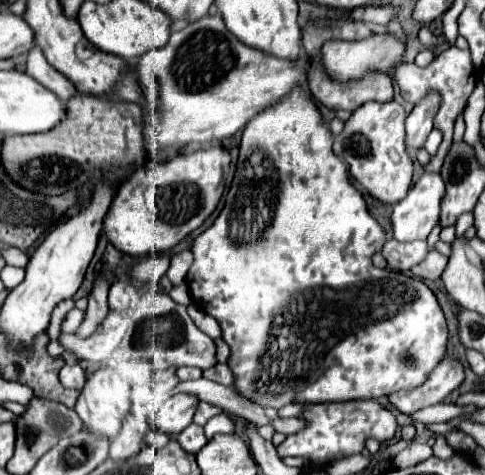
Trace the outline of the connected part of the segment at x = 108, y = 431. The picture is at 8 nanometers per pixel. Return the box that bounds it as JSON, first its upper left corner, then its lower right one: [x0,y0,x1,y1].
[76,367,130,439]

